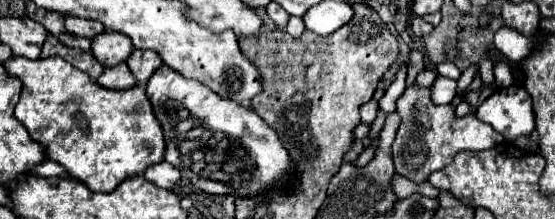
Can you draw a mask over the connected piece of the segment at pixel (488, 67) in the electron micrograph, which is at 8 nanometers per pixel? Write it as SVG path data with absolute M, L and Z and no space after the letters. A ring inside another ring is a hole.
M485 59L479 63L479 66L483 85L495 84L495 78L493 74L493 62L489 59Z

